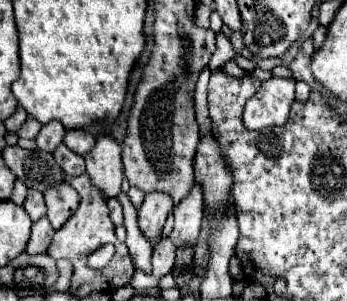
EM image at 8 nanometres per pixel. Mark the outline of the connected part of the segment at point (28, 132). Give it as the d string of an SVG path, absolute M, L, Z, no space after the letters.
M29 117L29 119L21 125L21 129L17 131L17 135L19 135L19 137L25 137L25 139L35 139L37 133L39 133L39 129L41 129L41 123L39 123L37 119Z

